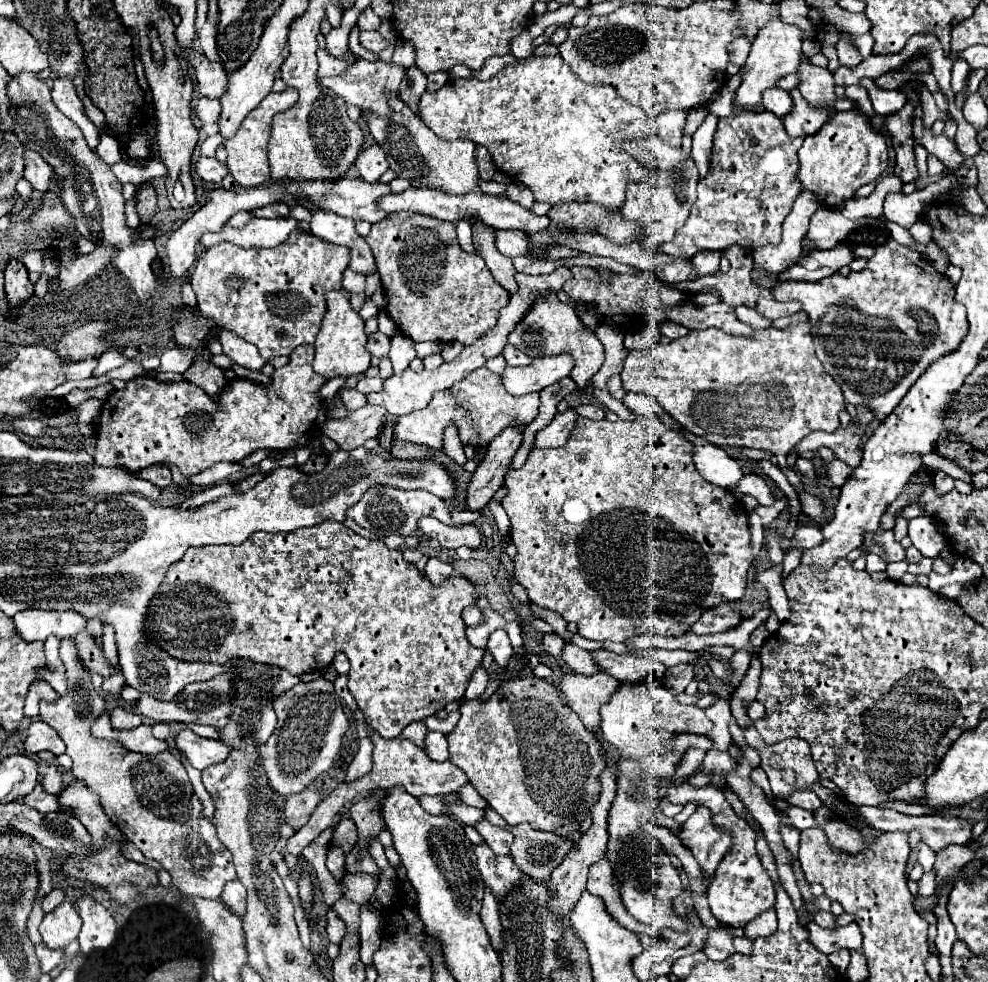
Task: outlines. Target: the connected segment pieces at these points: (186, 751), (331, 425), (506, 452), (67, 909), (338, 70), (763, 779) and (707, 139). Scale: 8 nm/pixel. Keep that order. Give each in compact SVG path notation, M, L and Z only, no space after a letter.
M181 730L175 736L175 746L173 748L179 754L183 754L185 760L197 770L203 770L211 764L217 764L217 762L225 760L231 752L231 748L227 748L219 740L209 740L209 738L197 736L191 730Z
M363 406L349 412L345 420L327 420L323 434L337 442L339 450L351 450L363 446L369 438L375 438L379 420L385 420L387 412L383 406Z
M507 428L507 432L501 432L501 436L497 436L491 446L487 446L487 454L473 472L473 478L467 486L467 510L481 512L489 504L493 494L503 486L519 444L521 432L515 428Z
M65 900L53 912L45 914L39 932L49 948L63 948L65 944L77 938L79 928L81 928L79 908L73 902Z
M319 48L317 50L317 60L319 60L319 70L317 70L317 76L319 78L327 78L327 76L339 76L343 74L349 66L353 66L359 58L349 50L345 54L345 58L337 58L333 54L327 54L327 50Z
M761 767L753 769L750 776L751 779L763 789L767 799L769 800L769 803L773 804L773 799L775 796L771 792L768 777L763 769Z
M709 116L705 118L705 122L697 128L697 132L693 134L693 150L691 156L695 160L695 166L699 168L699 180L705 178L707 170L709 170L709 156L711 156L711 140L717 128L717 116Z

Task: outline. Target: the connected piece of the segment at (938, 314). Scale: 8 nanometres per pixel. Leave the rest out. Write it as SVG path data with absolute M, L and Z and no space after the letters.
M887 238L885 244L875 246L875 254L867 258L861 272L851 272L849 276L833 274L821 282L783 282L773 286L773 296L779 302L795 300L807 314L811 314L811 336L817 348L817 358L839 384L847 402L867 406L873 412L875 420L869 424L861 448L875 428L895 410L929 364L955 352L955 348L959 348L967 336L969 322L965 308L955 304L955 286L919 252L895 242L893 238Z

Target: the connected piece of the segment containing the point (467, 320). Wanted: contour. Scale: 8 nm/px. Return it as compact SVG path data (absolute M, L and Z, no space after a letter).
M399 212L377 222L365 240L375 254L389 298L385 312L413 342L435 340L469 346L495 326L501 306L509 302L509 292L497 284L485 260L459 248L453 222Z

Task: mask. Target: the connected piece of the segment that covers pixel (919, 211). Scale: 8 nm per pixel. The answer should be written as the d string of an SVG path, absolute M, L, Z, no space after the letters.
M953 173L910 194L903 194L902 192L889 194L884 202L883 214L901 227L909 229L922 216L927 198L933 198L942 192L952 190L957 185L957 178Z

